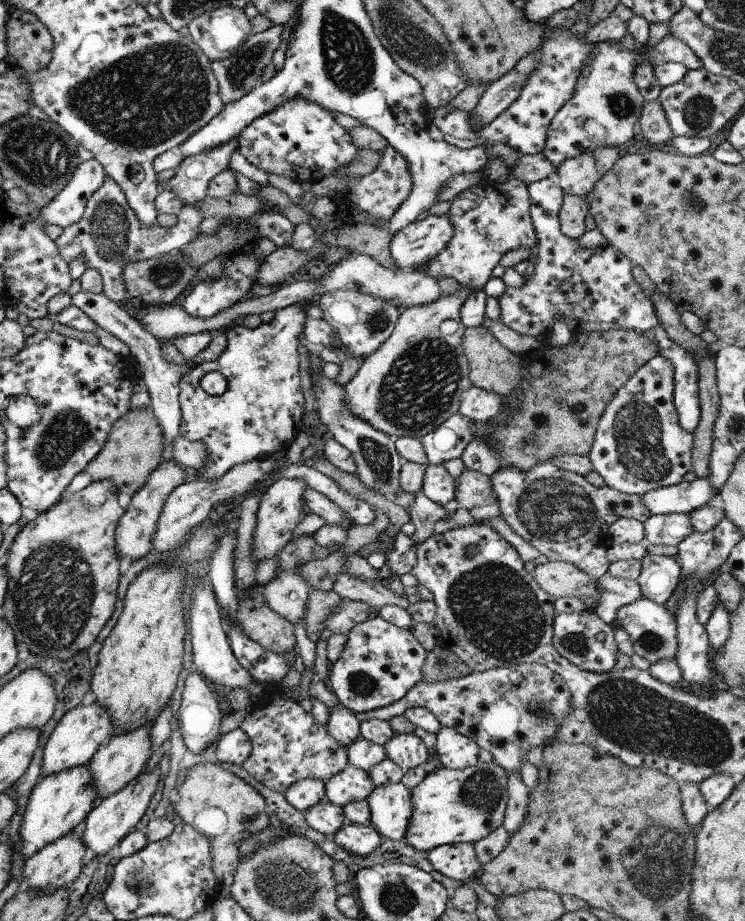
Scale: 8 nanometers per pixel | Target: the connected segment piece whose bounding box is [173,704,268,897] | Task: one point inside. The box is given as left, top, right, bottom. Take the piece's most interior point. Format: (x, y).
(217, 804)

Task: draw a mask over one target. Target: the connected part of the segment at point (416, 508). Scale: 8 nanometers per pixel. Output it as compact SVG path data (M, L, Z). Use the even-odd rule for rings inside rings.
M421 492L415 494L415 498L407 509L410 523L414 527L411 540L416 544L425 542L432 533L432 525L443 519L449 518L447 512L440 505L428 500Z

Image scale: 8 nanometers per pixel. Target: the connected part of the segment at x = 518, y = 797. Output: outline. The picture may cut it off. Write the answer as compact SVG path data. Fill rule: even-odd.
M507 773L508 800L504 811L503 829L510 835L515 833L523 823L528 810L528 788L524 786L519 775Z

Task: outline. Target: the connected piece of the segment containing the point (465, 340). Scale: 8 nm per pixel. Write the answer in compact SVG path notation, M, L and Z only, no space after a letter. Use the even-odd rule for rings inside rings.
M484 327L467 328L461 338L461 348L468 365L468 380L471 386L491 392L500 397L502 403L502 410L494 418L479 423L473 422L472 438L484 441L496 451L499 470L509 466L521 473L529 471L537 464L548 463L557 456L587 455L605 406L643 364L658 354L658 345L652 339L645 333L630 329L575 334L561 349L545 344L539 345L533 352L517 355L502 346ZM516 391L520 393L520 408L512 408L510 405Z

